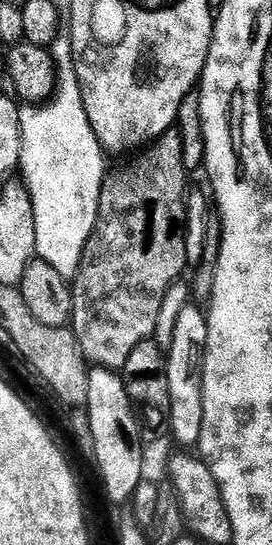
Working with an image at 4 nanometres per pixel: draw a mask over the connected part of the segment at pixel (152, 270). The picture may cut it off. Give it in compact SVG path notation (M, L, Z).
M180 129L169 130L148 149L129 160L126 166L121 166L118 170L110 169L105 175L99 196L97 227L93 229L93 235L85 246L77 276L71 282L71 329L85 355L85 361L94 367L115 371L124 367L127 356L131 356L131 352L135 352L141 342L148 341L155 334L156 320L165 293L189 266L185 247L187 171Z

